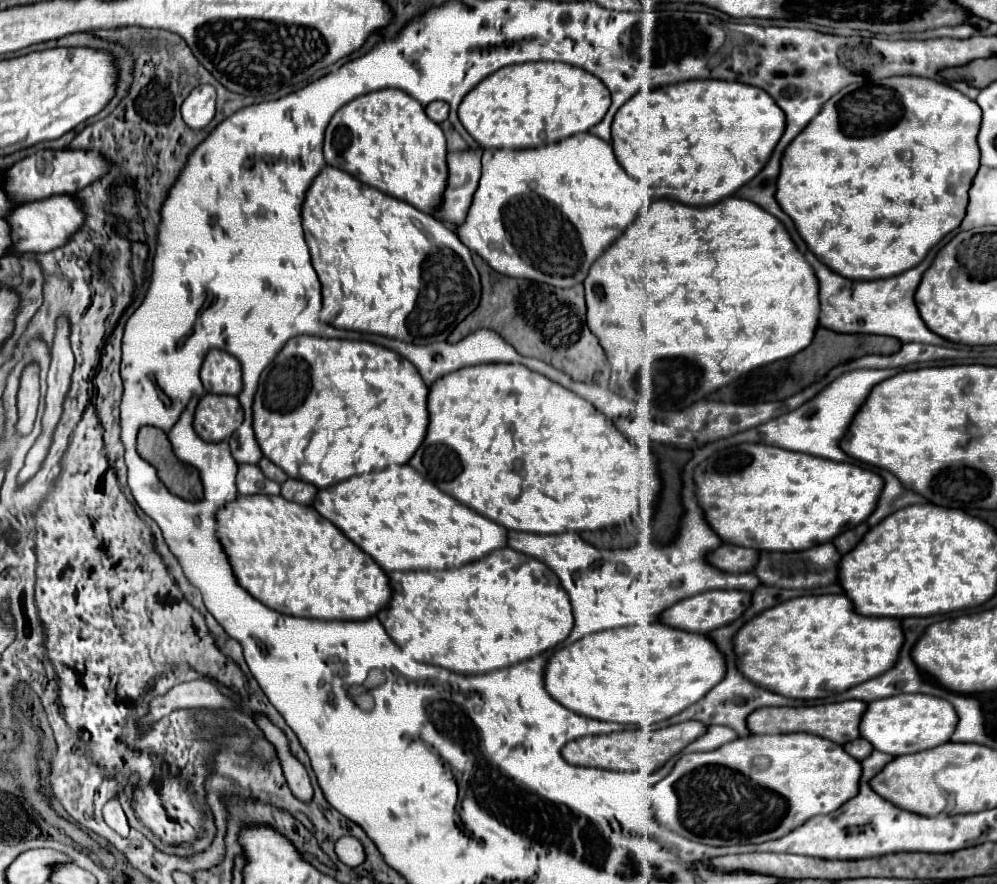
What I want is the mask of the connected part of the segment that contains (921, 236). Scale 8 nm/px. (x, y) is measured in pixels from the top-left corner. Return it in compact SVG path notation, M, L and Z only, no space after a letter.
M899 75L885 79L883 85L847 85L837 95L833 95L821 109L821 113L787 145L783 159L781 159L781 173L777 177L779 193L775 199L779 201L781 209L793 219L801 239L807 243L809 251L825 263L831 271L839 273L841 277L855 279L855 281L869 281L869 279L885 279L899 275L915 265L919 265L929 249L933 249L947 233L961 225L969 201L971 181L979 169L979 147L977 147L977 133L981 123L981 109L975 101L965 97L961 91L939 83L935 79L913 77L913 75Z

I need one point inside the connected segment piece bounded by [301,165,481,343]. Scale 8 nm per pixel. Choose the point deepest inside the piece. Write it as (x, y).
(368, 248)

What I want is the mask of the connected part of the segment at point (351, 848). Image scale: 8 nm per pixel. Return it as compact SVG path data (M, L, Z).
M349 835L341 837L335 843L335 853L337 853L339 861L345 863L347 867L359 867L365 861L365 851L363 851L361 841L355 837L349 837Z

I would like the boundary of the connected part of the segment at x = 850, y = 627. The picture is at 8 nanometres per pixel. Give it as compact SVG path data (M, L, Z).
M845 595L795 597L755 615L733 637L743 677L791 699L823 699L879 677L895 665L901 645L897 619L857 615Z

